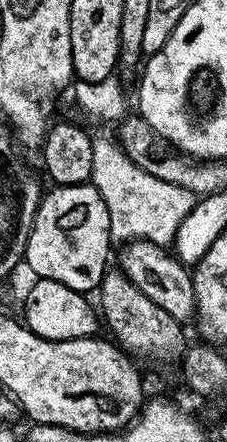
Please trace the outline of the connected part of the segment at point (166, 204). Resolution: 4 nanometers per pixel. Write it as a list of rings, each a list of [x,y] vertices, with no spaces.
[[[95,141],[90,182],[98,189],[108,208],[110,236],[118,244],[141,240],[155,242],[163,248],[169,247],[176,236],[177,228],[192,212],[196,203],[196,195],[188,192],[188,188],[156,180],[156,176],[148,176],[144,168],[132,164],[132,160],[117,141]]]

